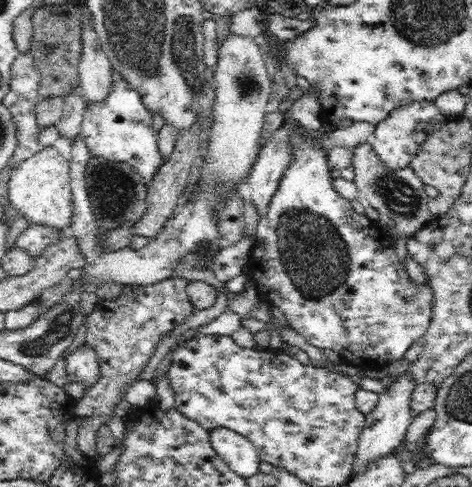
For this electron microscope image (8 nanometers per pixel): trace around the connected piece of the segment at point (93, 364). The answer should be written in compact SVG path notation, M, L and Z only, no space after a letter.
M85 342L73 351L65 350L65 366L70 381L92 385L99 375L98 355L94 345Z

